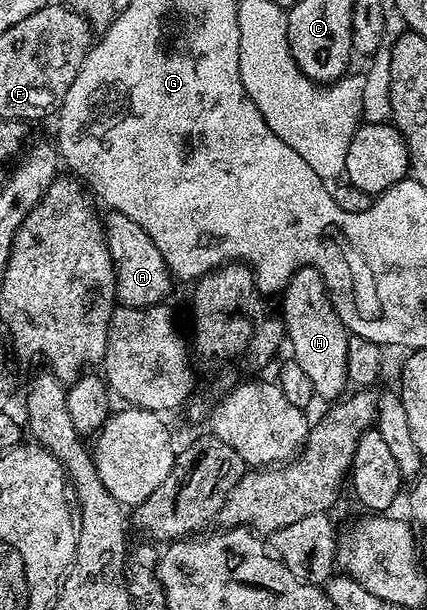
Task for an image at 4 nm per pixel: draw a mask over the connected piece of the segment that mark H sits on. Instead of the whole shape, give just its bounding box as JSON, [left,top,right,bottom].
[282,266,350,402]

